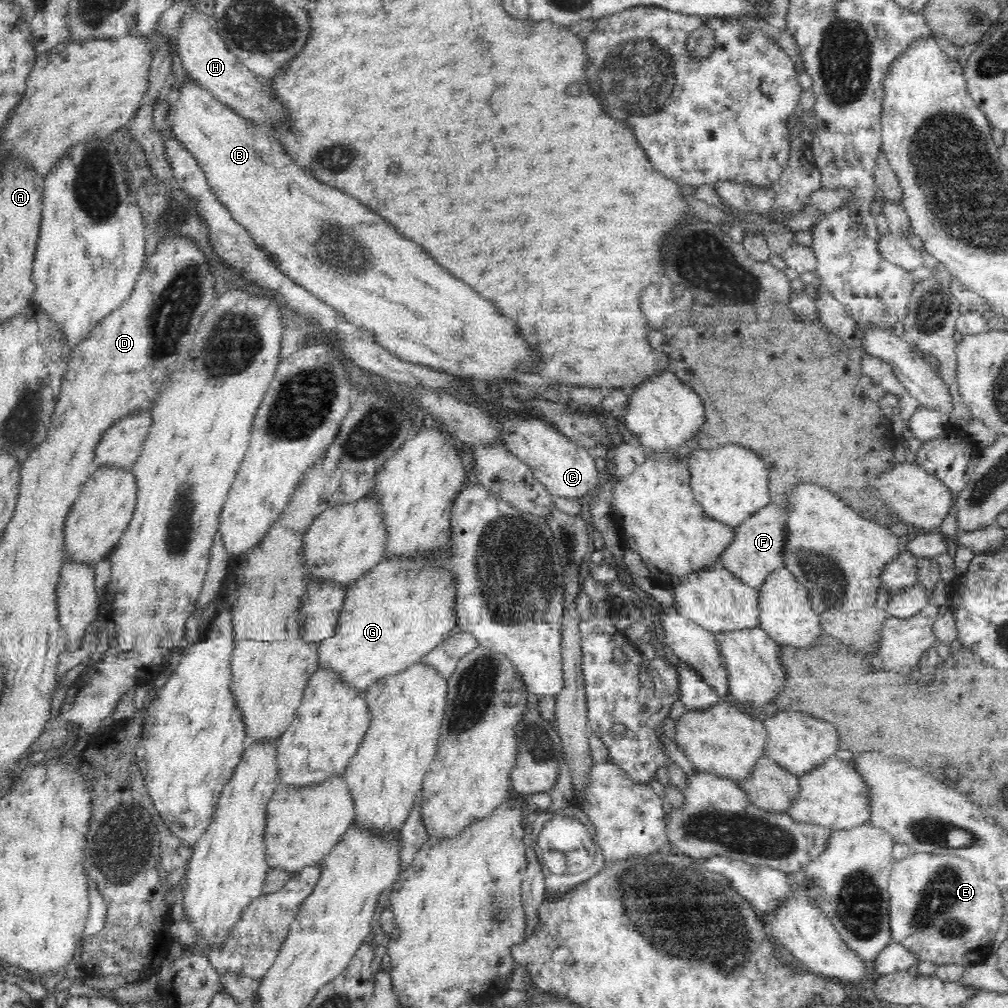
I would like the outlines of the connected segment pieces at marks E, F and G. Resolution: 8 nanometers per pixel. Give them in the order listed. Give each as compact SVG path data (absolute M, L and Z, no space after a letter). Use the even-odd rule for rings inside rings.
M914 853L904 860L895 861L888 886L890 893L890 923L892 940L914 951L920 960L942 963L958 963L969 967L982 960L988 949L982 946L986 936L995 936L1005 914L1001 890L984 878L977 868L958 856Z
M768 504L756 514L752 514L744 524L736 526L736 538L732 546L720 556L719 566L736 575L744 584L757 589L766 582L774 570L786 567L784 546L788 540L788 512L775 504Z
M451 542L445 551L413 555L384 556L367 573L357 578L346 590L344 608L340 612L340 620L336 626L336 637L320 642L319 667L335 668L343 680L356 689L368 688L392 672L402 672L410 666L421 662L451 635L452 630L459 626L456 614L456 596L458 596L458 579L452 569Z

